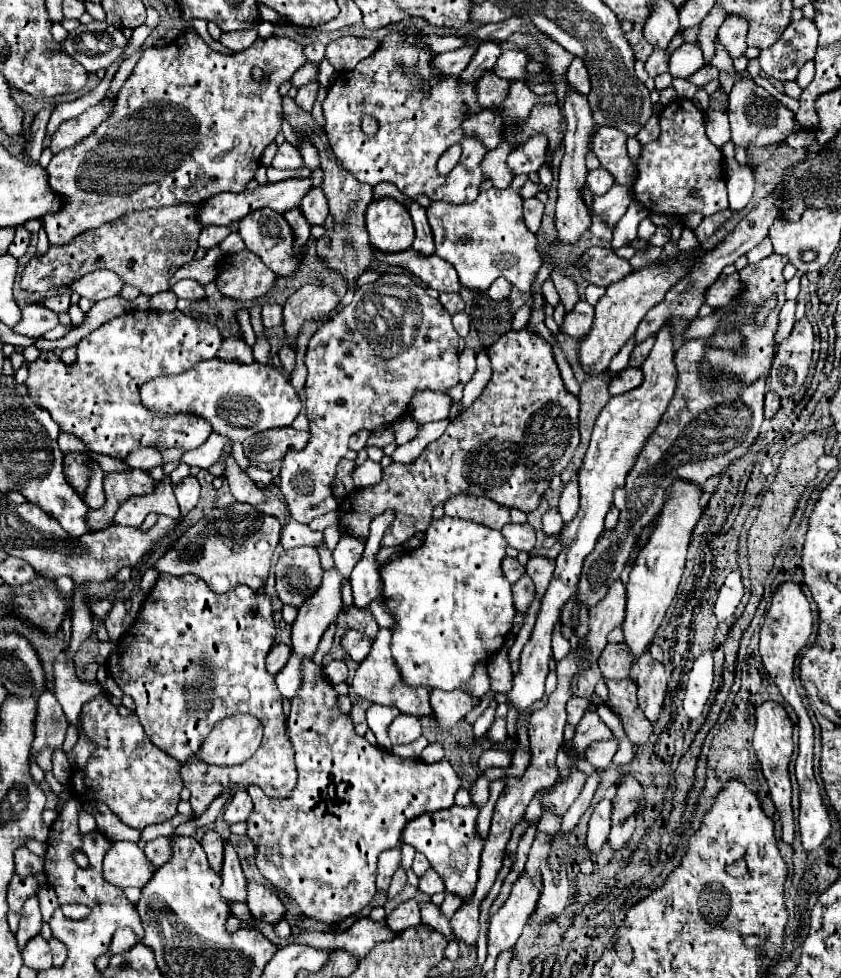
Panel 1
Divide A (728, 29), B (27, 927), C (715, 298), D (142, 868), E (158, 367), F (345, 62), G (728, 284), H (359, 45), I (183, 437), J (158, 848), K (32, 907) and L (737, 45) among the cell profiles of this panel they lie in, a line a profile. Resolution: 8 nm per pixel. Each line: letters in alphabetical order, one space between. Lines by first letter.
A L
B K
C G
D
E I
F H
J

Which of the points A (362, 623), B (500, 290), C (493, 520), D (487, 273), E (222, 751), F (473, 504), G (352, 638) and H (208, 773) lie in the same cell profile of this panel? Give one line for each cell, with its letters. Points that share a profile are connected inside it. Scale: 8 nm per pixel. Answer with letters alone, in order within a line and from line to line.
A
B
C F
D
E
G
H

